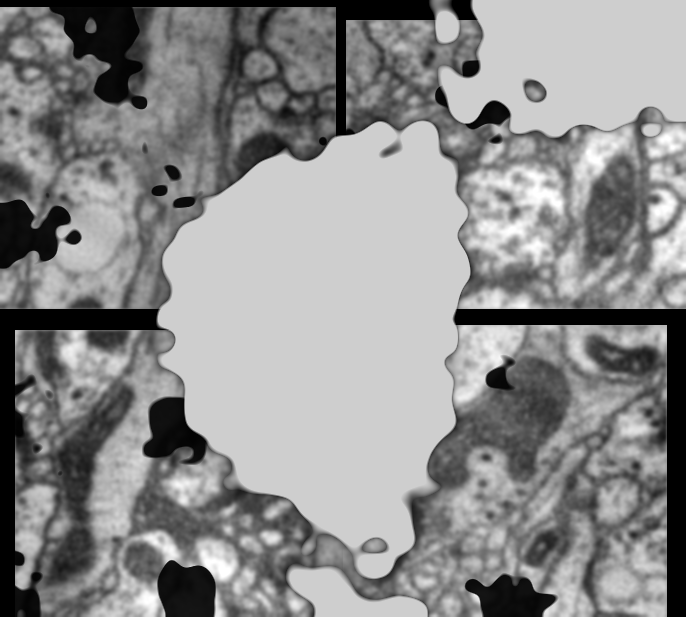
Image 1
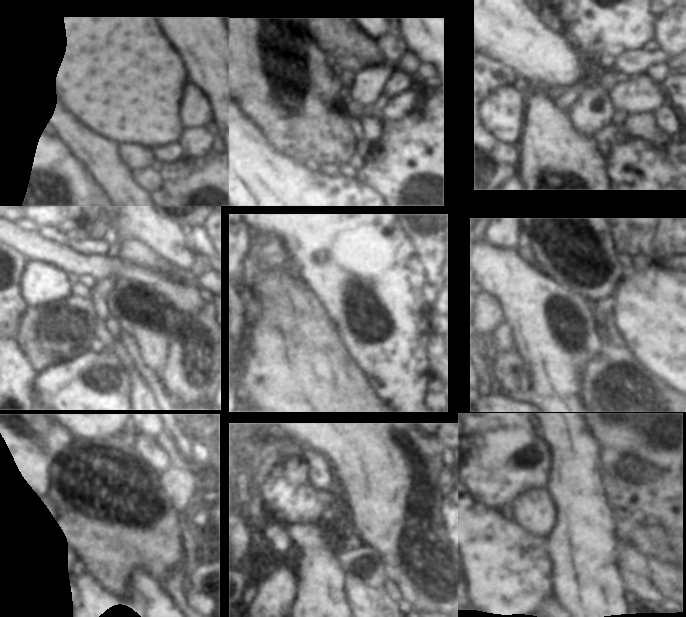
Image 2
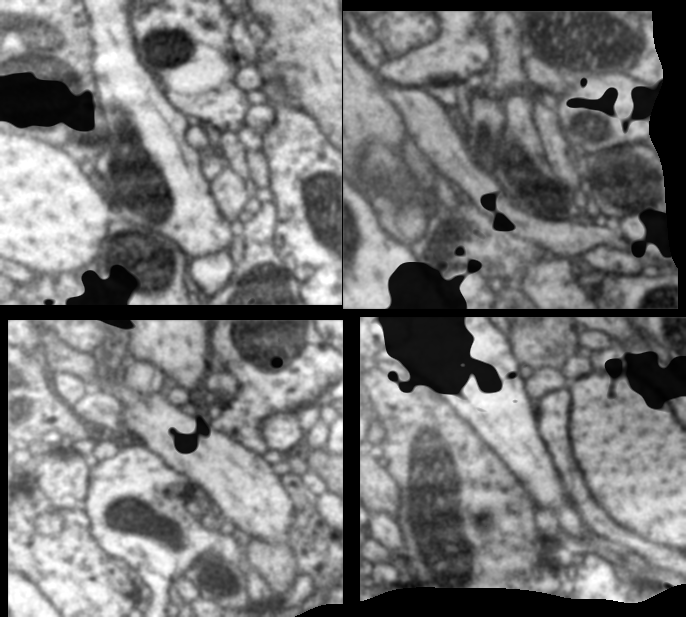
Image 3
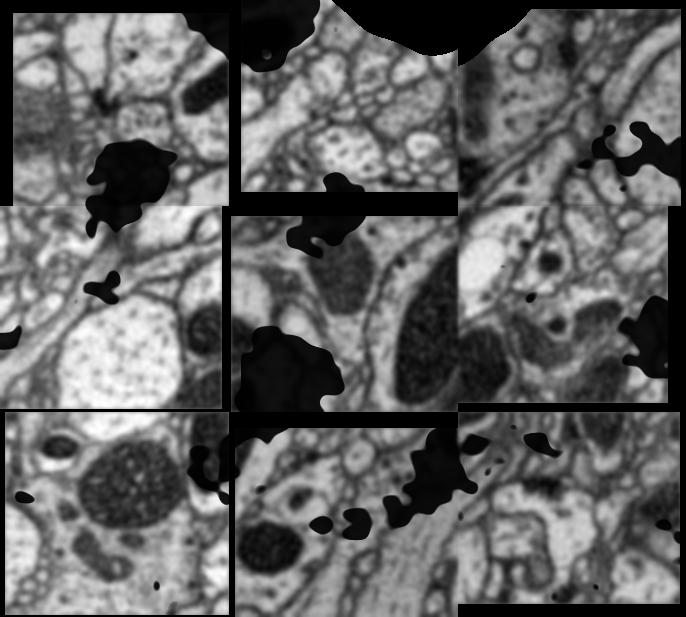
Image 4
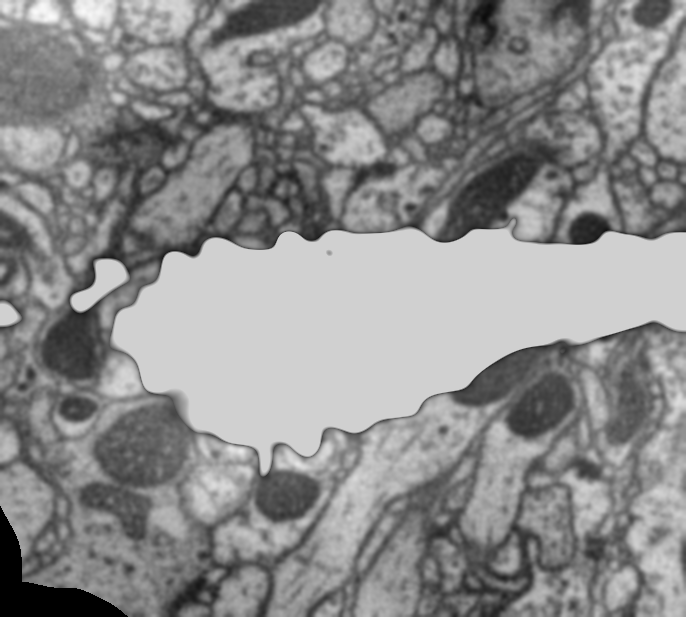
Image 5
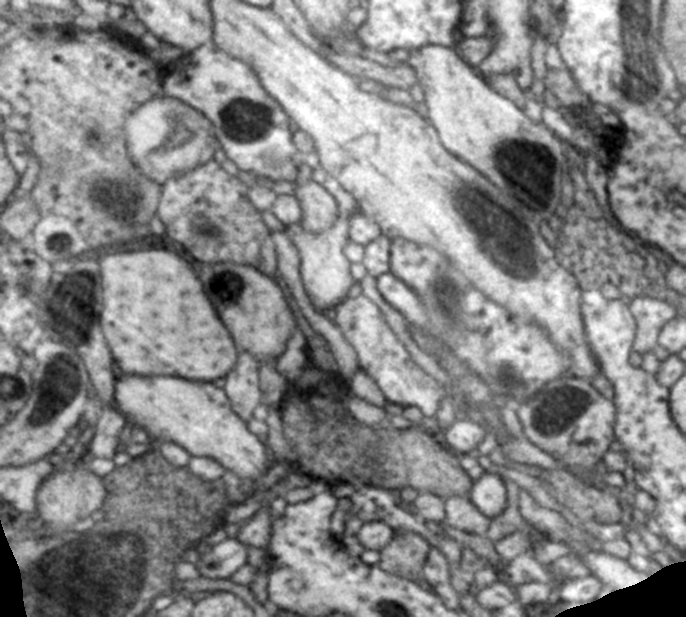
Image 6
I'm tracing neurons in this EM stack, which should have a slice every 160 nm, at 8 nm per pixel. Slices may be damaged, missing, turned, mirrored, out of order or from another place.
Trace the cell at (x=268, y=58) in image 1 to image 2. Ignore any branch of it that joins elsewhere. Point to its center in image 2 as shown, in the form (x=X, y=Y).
(x=195, y=111)

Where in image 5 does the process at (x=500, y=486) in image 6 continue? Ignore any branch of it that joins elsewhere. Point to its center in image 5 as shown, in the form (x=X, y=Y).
(x=447, y=61)

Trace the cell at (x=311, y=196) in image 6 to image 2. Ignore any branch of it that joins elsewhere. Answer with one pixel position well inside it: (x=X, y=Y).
(x=487, y=314)

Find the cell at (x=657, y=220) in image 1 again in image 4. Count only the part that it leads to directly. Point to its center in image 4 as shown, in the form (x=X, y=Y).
(x=295, y=326)

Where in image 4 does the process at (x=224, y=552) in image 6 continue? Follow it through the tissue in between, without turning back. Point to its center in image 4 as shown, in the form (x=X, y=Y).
(x=145, y=125)

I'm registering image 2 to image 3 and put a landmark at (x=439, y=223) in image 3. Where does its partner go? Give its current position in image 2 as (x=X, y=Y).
(x=243, y=297)

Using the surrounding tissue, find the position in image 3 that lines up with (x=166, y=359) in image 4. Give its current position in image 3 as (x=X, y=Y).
(x=92, y=218)

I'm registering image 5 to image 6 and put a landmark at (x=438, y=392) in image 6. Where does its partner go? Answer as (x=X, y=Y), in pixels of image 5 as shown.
(x=422, y=190)

